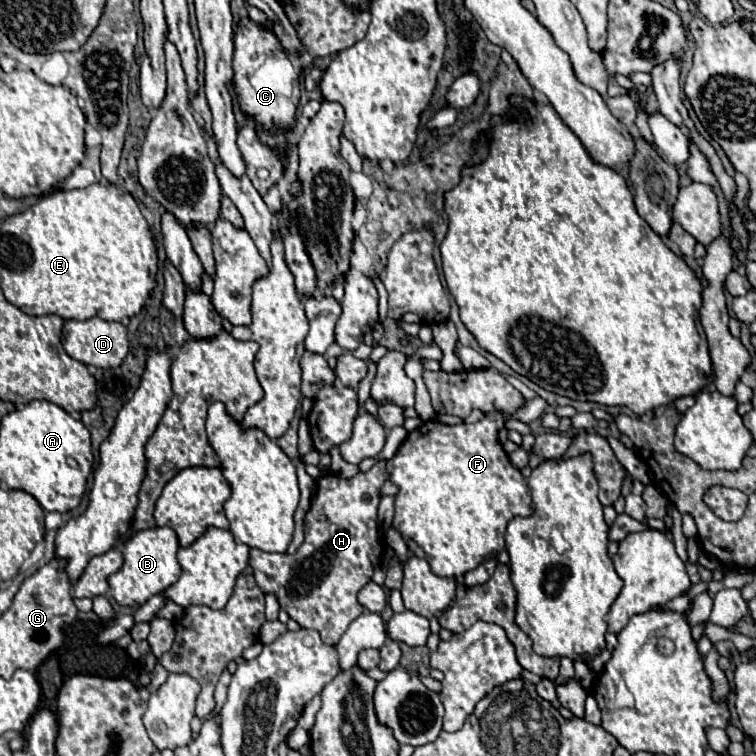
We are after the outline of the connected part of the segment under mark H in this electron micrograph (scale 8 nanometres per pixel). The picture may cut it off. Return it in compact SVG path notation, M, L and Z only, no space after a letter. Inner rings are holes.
M378 460L368 472L358 472L352 478L336 474L318 478L318 492L306 512L306 538L296 550L296 566L300 570L294 570L294 556L250 550L250 566L258 586L276 594L288 616L302 628L316 630L324 644L334 646L348 624L364 612L356 596L384 558L386 544L378 522L378 504L386 476L386 460ZM320 514L326 520L320 520Z

